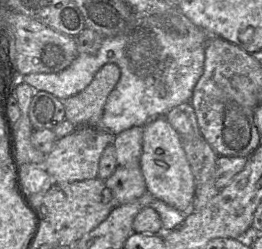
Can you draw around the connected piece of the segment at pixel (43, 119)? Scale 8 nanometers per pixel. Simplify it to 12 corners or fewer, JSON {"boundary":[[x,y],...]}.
{"boundary":[[46,91],[30,104],[34,130],[53,130],[65,120],[63,101]]}

